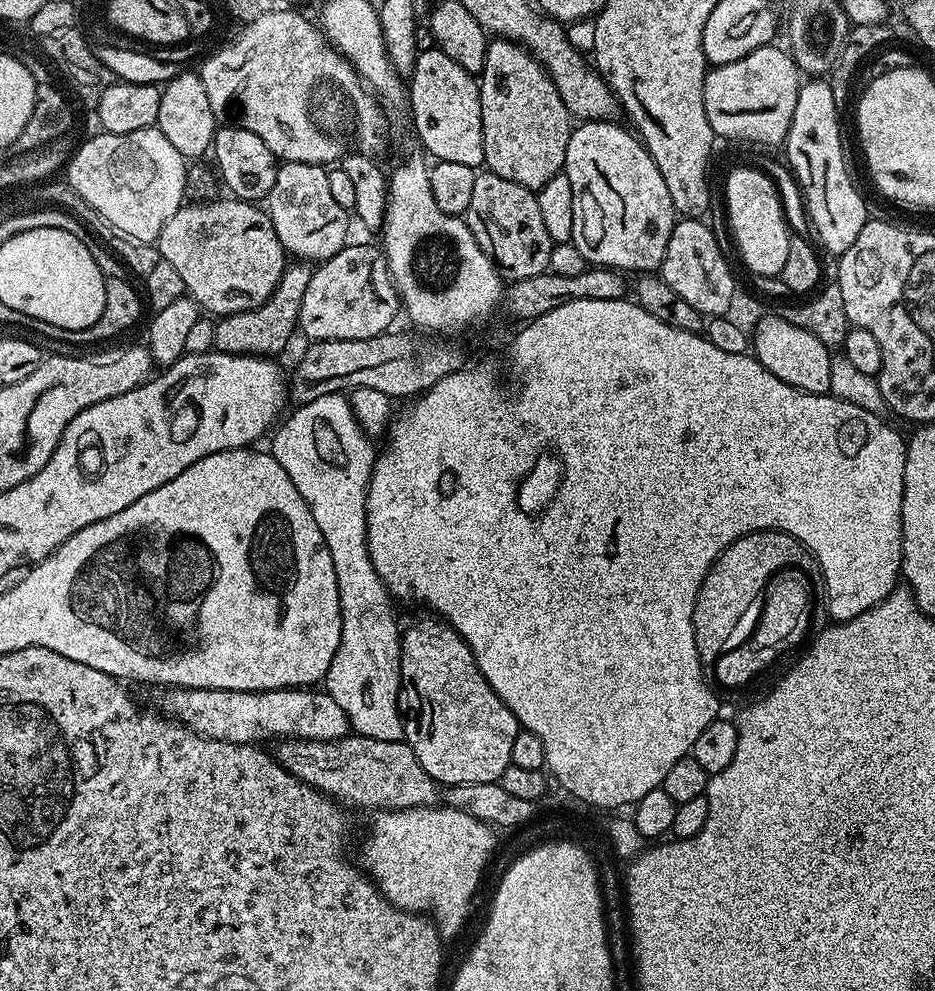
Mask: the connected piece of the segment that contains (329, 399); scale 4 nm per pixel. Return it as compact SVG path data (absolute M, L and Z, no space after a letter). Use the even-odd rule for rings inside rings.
M331 392L322 398L314 398L314 402L299 405L295 410L297 412L288 421L285 419L275 429L276 437L272 440L270 451L278 466L282 466L286 474L290 474L290 482L298 486L302 502L310 506L310 514L314 514L314 522L318 522L318 530L322 530L322 538L330 550L330 559L334 562L334 574L338 578L342 638L338 654L334 654L334 662L330 662L330 670L326 670L322 688L330 698L334 698L334 702L338 702L338 706L342 706L351 731L355 735L382 738L382 742L404 740L404 718L400 714L402 624L396 621L397 605L382 578L378 578L378 570L374 570L366 538L366 498L368 483L376 465L378 448L372 445L375 443L356 420L347 395Z

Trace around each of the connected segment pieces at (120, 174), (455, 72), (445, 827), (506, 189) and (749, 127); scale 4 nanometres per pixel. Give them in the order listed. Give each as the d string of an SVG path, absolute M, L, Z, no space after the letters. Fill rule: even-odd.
M153 126L130 134L114 134L103 130L85 139L72 155L66 169L66 182L102 218L106 218L122 234L147 244L156 242L166 222L185 203L188 186L186 158L174 150L170 138Z
M433 47L419 53L412 75L406 84L412 124L420 144L436 160L459 162L479 169L484 163L482 146L482 106L480 86L473 73L462 70L450 54Z
M447 806L376 812L373 817L372 829L369 830L368 837L364 840L364 849L360 852L359 863L363 871L395 908L404 912L430 914L441 937L458 935L472 908L472 895L484 876L484 867L496 848L496 832L471 814Z
M481 171L474 178L474 195L470 198L466 219L478 246L482 246L509 281L548 271L553 242L538 210L538 198L533 189L518 186L518 182L510 182L507 178L498 178L493 172Z
M775 43L763 44L758 50L746 54L746 58L738 58L738 62L729 64L717 64L709 67L707 74L704 76L704 109L706 118L710 118L710 126L717 137L725 136L728 140L749 140L752 144L780 144L783 145L788 139L790 122L794 118L794 105L798 102L798 94L802 83L802 73L800 67L796 64L796 59L792 57L791 51L776 48Z

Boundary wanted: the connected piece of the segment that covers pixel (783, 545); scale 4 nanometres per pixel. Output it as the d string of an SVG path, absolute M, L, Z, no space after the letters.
M769 530L746 534L726 546L726 550L722 550L720 557L712 563L706 578L702 578L692 619L698 658L701 664L708 666L704 670L705 680L715 681L716 670L712 666L715 666L718 658L742 646L742 642L750 638L764 609L764 592L772 581L772 575L783 568L799 568L808 575L813 585L823 585L824 575L812 553L785 532Z

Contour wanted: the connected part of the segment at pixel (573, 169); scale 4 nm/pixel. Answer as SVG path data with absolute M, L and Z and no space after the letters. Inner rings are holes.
M611 119L580 122L570 134L563 171L570 178L570 187L574 190L571 244L580 251L582 258L588 260L589 265L615 268L628 274L652 274L664 260L666 242L670 242L678 213L670 202L670 190L666 190L666 182L639 135L612 123L616 122Z

